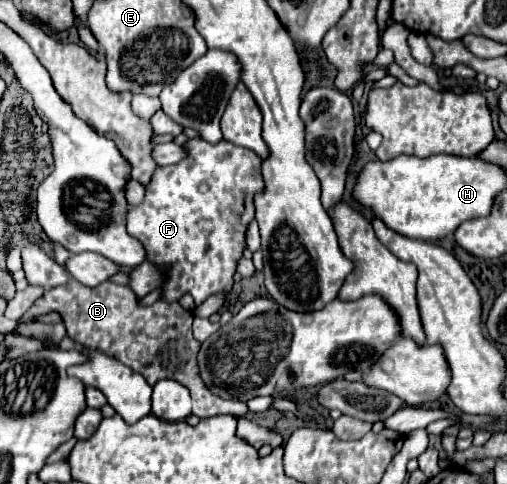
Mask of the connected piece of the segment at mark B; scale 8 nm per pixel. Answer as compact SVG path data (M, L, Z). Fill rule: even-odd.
M70 276L70 280L64 286L46 290L44 296L38 298L32 304L32 308L24 314L24 320L46 312L58 312L62 316L62 322L66 326L66 336L72 338L78 346L86 350L98 350L106 356L116 358L118 362L142 374L150 386L154 386L158 380L164 378L172 378L184 384L194 400L192 414L196 414L198 418L208 418L216 414L242 416L248 412L246 402L218 398L204 386L196 366L200 342L194 340L192 336L192 312L184 310L178 302L160 300L152 306L140 306L136 302L136 294L128 286L104 282L96 288L88 288ZM158 316L166 318L166 328L160 332L160 336L146 334L144 330L146 322Z

